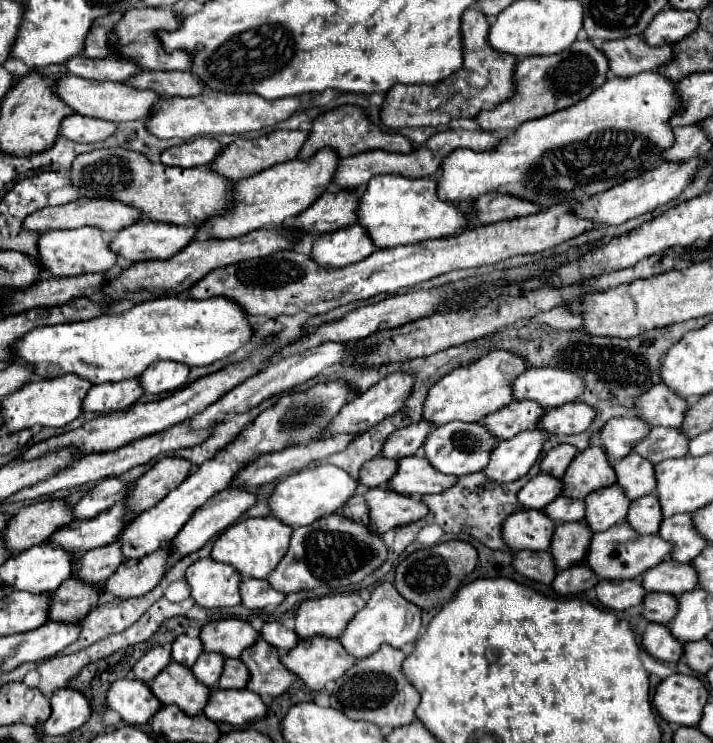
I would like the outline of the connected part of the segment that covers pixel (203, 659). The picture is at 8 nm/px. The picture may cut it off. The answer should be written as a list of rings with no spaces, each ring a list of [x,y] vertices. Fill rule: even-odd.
[[[205,653],[197,659],[197,663],[193,665],[193,673],[195,677],[205,683],[207,687],[215,687],[217,685],[217,679],[221,677],[221,671],[223,671],[223,663],[225,663],[225,657],[223,655],[217,655],[217,653]]]

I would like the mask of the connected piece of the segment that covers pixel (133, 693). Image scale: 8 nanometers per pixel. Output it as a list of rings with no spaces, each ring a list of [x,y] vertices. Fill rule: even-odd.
[[[119,679],[109,687],[107,707],[115,709],[129,725],[143,725],[163,707],[163,703],[151,693],[149,683],[141,679]]]

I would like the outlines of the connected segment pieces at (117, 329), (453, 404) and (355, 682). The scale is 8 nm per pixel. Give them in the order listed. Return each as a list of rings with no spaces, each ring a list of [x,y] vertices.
[[[159,297],[153,301],[143,301],[129,311],[109,317],[99,315],[75,323],[35,327],[33,331],[29,331],[25,337],[17,341],[15,347],[17,359],[13,359],[13,363],[17,361],[29,363],[39,379],[53,379],[67,373],[75,373],[77,377],[87,379],[93,385],[99,385],[107,381],[123,381],[123,379],[139,377],[151,363],[161,359],[179,361],[189,367],[211,365],[237,351],[249,339],[249,335],[251,335],[251,327],[245,311],[231,299],[217,297],[217,299],[203,299],[203,301],[195,301],[195,299],[185,301],[181,297]]]
[[[495,349],[485,357],[473,361],[471,365],[451,371],[437,385],[433,385],[425,401],[423,417],[435,425],[445,425],[449,421],[467,421],[467,423],[481,421],[485,415],[513,401],[511,381],[517,379],[517,375],[521,375],[525,369],[527,369],[525,357],[511,351]]]
[[[381,645],[377,653],[357,661],[343,677],[333,683],[331,705],[355,721],[371,721],[379,727],[409,725],[417,719],[415,709],[419,705],[419,693],[403,675],[403,661],[403,651],[393,649],[389,645]]]

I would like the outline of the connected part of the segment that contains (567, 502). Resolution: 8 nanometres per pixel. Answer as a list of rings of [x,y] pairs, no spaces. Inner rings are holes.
[[[557,497],[553,503],[545,507],[547,517],[551,517],[555,523],[563,521],[581,521],[585,517],[585,501],[581,499],[569,499],[569,497]]]

